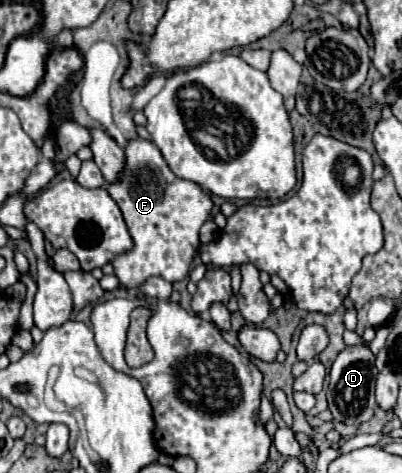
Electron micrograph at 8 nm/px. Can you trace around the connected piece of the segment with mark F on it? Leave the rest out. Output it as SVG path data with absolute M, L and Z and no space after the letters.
M138 137L138 139L132 139L124 147L124 151L126 151L126 169L124 169L118 183L108 185L108 191L110 191L112 199L118 203L118 207L122 209L122 215L126 219L126 225L128 225L128 231L132 235L134 247L132 247L130 253L118 255L114 261L110 261L112 267L114 267L114 275L128 289L130 287L140 287L144 283L144 279L148 279L152 275L164 277L170 283L182 281L188 275L190 263L192 263L192 259L194 259L194 255L200 247L198 231L200 231L202 223L212 219L212 215L210 215L212 201L196 183L186 181L186 179L178 179L170 171L170 167L166 165L162 153L158 151L158 147L154 143Z

